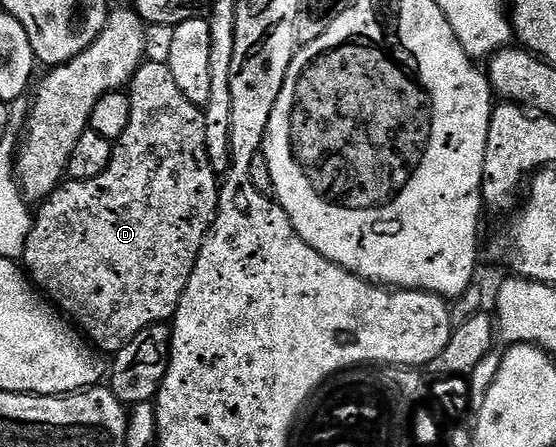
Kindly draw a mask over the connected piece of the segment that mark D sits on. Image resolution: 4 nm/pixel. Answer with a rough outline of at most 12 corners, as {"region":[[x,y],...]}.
{"region":[[163,60],[23,268],[104,355],[171,322],[218,174]]}

